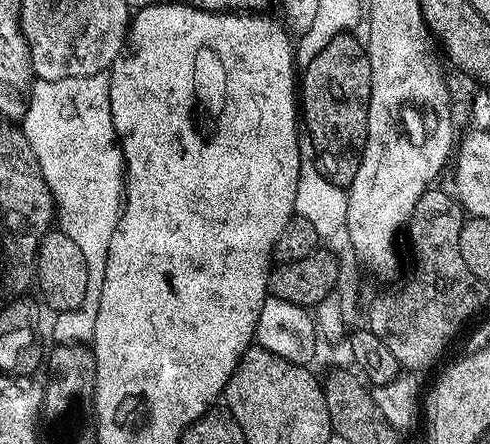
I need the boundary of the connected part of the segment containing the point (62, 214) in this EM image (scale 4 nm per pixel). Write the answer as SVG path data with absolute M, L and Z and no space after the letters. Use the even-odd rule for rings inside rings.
M100 72L99 74L91 74L87 78L59 78L58 80L38 80L34 79L27 97L25 106L25 115L20 121L19 127L25 133L27 142L31 142L31 150L35 150L35 158L39 158L39 170L43 170L43 178L47 182L47 186L53 195L53 207L55 209L55 220L59 225L60 231L67 234L67 238L71 238L71 242L75 242L75 246L79 246L79 250L83 253L87 265L87 294L83 294L83 302L79 302L79 306L75 306L66 312L56 313L51 327L69 341L72 342L89 342L93 339L93 331L95 330L95 314L99 314L99 302L103 294L103 278L107 274L107 250L111 246L111 234L115 234L117 223L121 217L121 209L123 207L123 197L127 192L127 173L125 170L125 157L121 154L121 146L119 137L113 119L111 118L111 94L109 93L109 73Z

